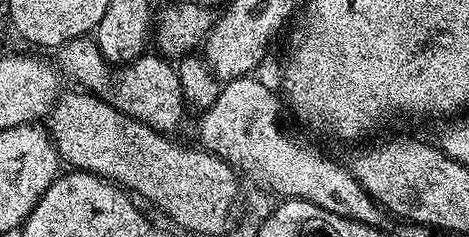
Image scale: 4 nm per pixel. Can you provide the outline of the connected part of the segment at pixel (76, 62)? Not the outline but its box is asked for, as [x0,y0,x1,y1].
[53,35,185,134]

